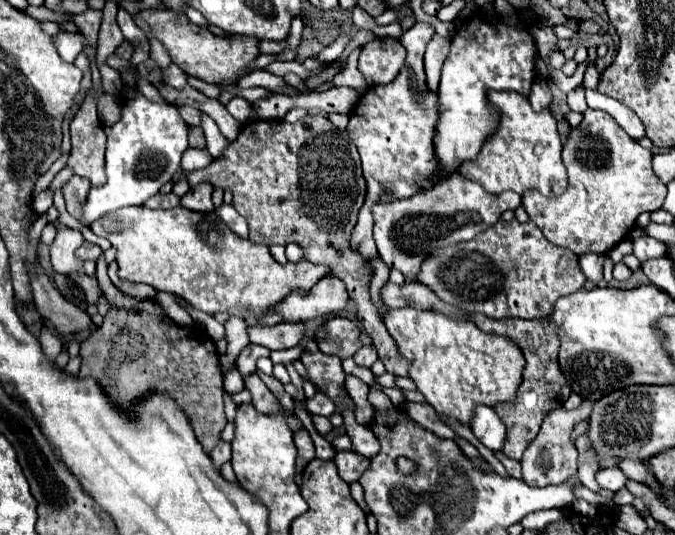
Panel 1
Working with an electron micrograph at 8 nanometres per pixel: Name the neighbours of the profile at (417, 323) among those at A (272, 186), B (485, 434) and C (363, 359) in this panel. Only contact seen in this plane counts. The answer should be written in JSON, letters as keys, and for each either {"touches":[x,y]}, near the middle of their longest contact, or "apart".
{"A":{"touches":[396,344]},"B":{"touches":[474,409]},"C":"apart"}

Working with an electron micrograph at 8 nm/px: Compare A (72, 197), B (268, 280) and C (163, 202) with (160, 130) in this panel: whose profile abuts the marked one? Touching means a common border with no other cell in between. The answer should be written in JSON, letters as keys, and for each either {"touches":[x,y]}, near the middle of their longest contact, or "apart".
{"A":{"touches":[83,202]},"B":{"touches":[115,210]},"C":{"touches":[150,197]}}

